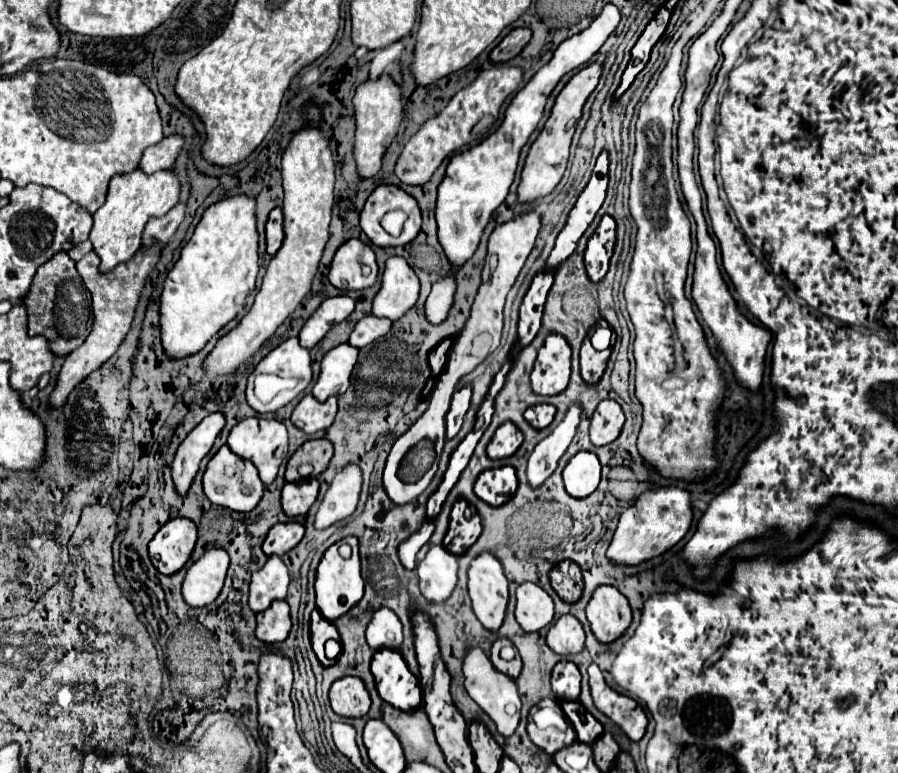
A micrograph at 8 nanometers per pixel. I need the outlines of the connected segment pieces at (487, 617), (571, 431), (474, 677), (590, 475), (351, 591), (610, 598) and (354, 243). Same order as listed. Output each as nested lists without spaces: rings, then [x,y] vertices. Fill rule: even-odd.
[[[483,551],[479,553],[467,571],[469,597],[473,601],[473,611],[485,629],[497,631],[505,617],[507,607],[507,579],[499,559]]]
[[[573,403],[565,415],[565,419],[553,429],[549,437],[545,437],[531,453],[529,467],[527,467],[527,479],[531,487],[539,487],[557,467],[557,461],[567,451],[569,443],[575,437],[577,425],[581,421],[581,405]]]
[[[467,649],[465,657],[463,657],[463,675],[465,675],[465,689],[469,693],[469,697],[495,721],[499,733],[503,737],[509,737],[511,733],[515,733],[517,725],[519,725],[519,711],[521,711],[521,699],[517,693],[517,685],[515,679],[507,677],[505,673],[499,673],[493,663],[489,661],[489,657],[485,655],[483,649]]]
[[[579,451],[563,469],[565,489],[571,497],[583,499],[591,495],[601,479],[601,465],[595,453]]]
[[[345,537],[337,543],[333,543],[325,555],[321,557],[319,561],[319,567],[317,567],[317,575],[315,575],[315,593],[317,593],[317,607],[319,611],[323,613],[323,617],[327,621],[335,621],[337,617],[341,617],[343,613],[347,613],[355,603],[361,601],[363,597],[363,577],[361,577],[361,571],[359,571],[359,543],[357,543],[357,537]],[[341,543],[347,543],[353,547],[353,555],[349,559],[343,559],[339,555],[339,545]]]
[[[601,585],[595,589],[587,605],[587,619],[597,641],[607,645],[619,639],[629,629],[633,615],[629,601],[619,593],[619,589]]]
[[[349,239],[347,243],[343,243],[331,263],[329,281],[341,291],[371,287],[377,281],[377,263],[373,249],[359,239]],[[363,265],[371,267],[369,275],[361,273]]]

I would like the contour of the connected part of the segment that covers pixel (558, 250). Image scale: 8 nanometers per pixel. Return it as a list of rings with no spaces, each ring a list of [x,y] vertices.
[[[603,151],[597,157],[597,163],[595,163],[595,169],[593,169],[593,175],[591,175],[587,187],[579,195],[575,207],[569,213],[569,219],[567,219],[563,231],[557,237],[557,243],[547,259],[545,269],[557,269],[559,263],[575,251],[577,241],[581,239],[585,229],[591,225],[593,217],[597,215],[597,211],[601,209],[601,205],[605,201],[605,191],[607,191],[607,181],[609,181],[607,171],[609,171],[609,155],[607,155],[607,151]]]

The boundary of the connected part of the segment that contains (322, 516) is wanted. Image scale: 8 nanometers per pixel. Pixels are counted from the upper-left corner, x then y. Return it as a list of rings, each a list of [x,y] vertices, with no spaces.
[[[357,465],[343,467],[331,481],[319,511],[315,515],[315,529],[327,529],[337,521],[347,519],[359,501],[361,491],[361,469]]]

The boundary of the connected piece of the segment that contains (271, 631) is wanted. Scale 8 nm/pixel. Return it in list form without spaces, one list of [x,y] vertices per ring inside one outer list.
[[[285,601],[271,603],[269,609],[257,613],[257,639],[263,643],[279,643],[285,641],[291,629],[289,605]]]

